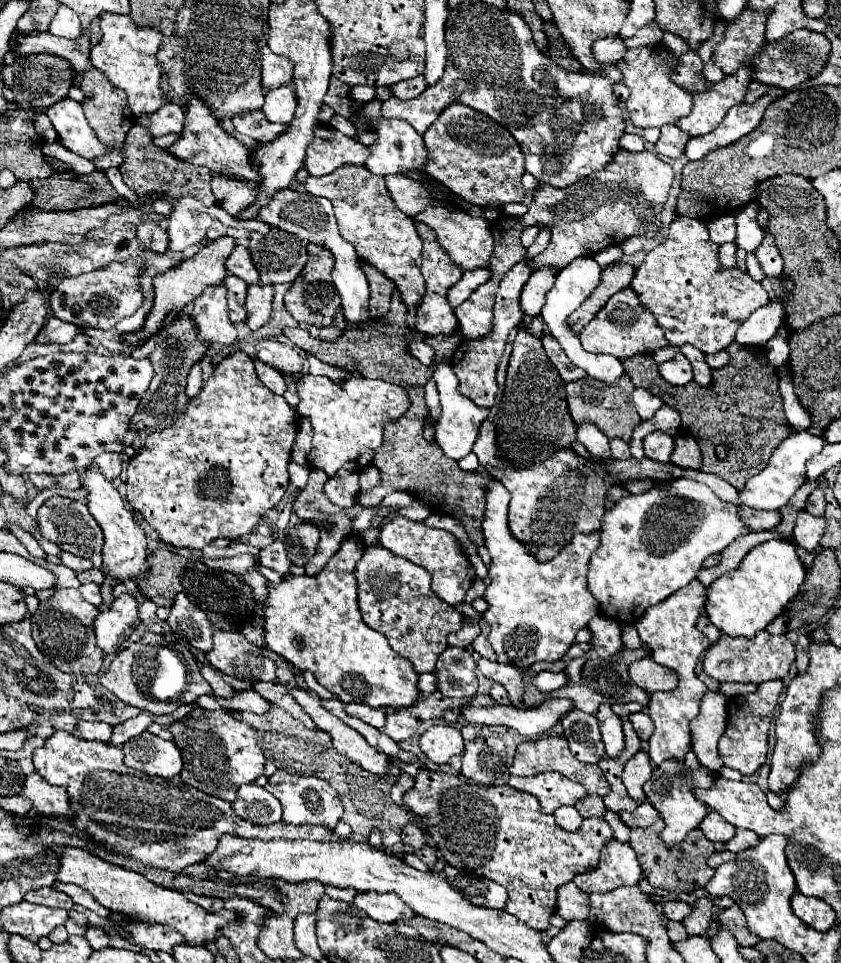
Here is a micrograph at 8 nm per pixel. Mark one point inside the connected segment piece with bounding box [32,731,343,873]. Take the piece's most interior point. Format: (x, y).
(167, 824)

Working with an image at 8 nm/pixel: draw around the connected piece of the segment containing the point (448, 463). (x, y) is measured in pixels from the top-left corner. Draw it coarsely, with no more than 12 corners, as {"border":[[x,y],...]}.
{"border":[[423,387],[383,425],[373,457],[387,491],[407,491],[433,513],[457,517],[483,545],[491,475],[461,471],[427,443]]}

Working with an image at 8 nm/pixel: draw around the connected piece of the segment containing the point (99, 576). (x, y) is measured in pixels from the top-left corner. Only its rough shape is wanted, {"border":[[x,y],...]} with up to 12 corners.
{"border":[[101,569],[81,571],[77,579],[81,583],[105,581]]}

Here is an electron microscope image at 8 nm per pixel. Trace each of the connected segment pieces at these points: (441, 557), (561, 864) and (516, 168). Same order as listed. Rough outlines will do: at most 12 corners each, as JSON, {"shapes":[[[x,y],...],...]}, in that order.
{"shapes":[[[393,517],[381,545],[431,573],[449,605],[465,599],[475,569],[457,539]],[[419,769],[405,805],[451,867],[551,927],[557,889],[613,839],[535,795]],[[485,113],[429,125],[427,175],[479,207],[523,201],[523,153]]]}

